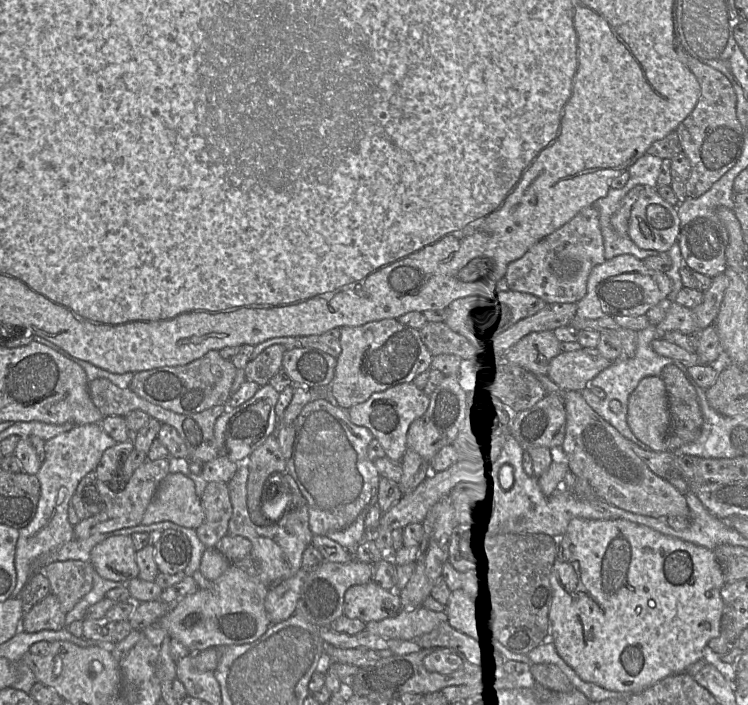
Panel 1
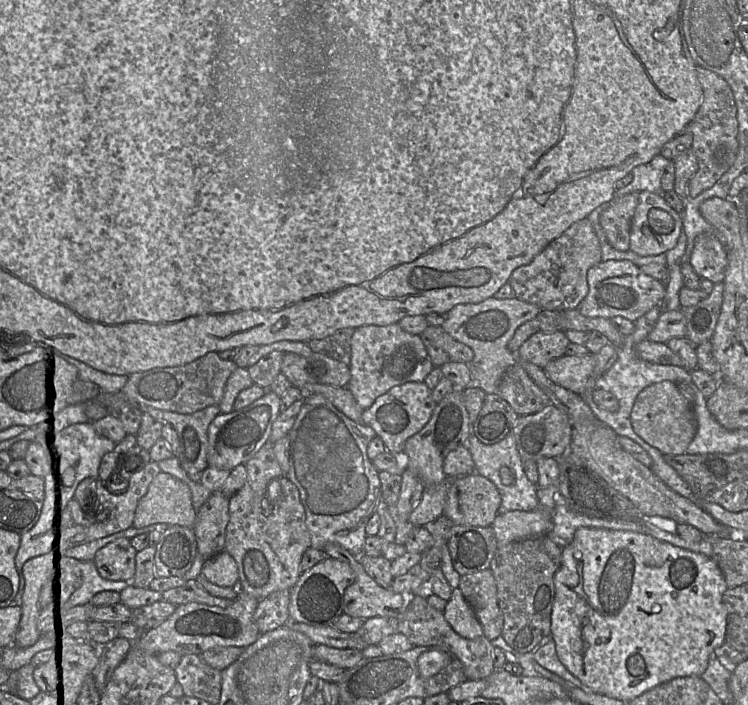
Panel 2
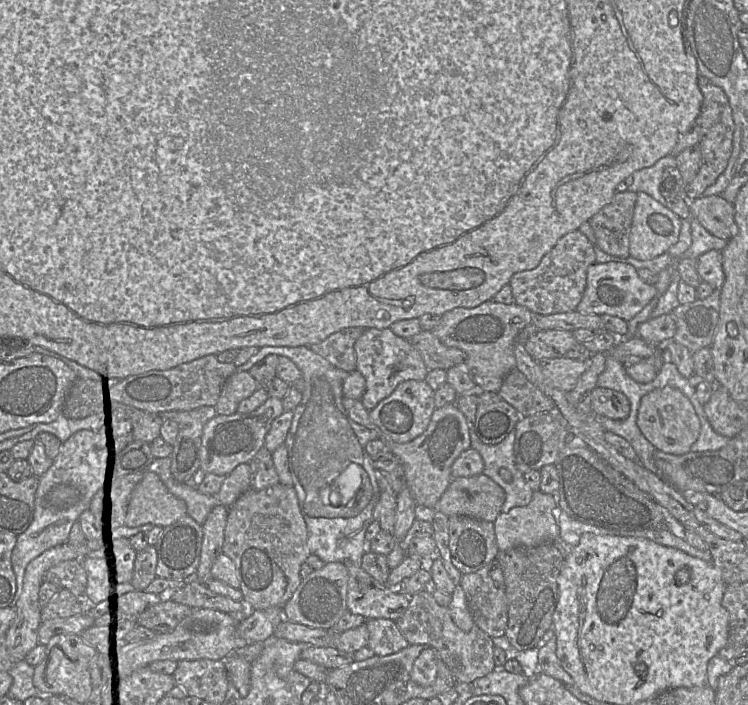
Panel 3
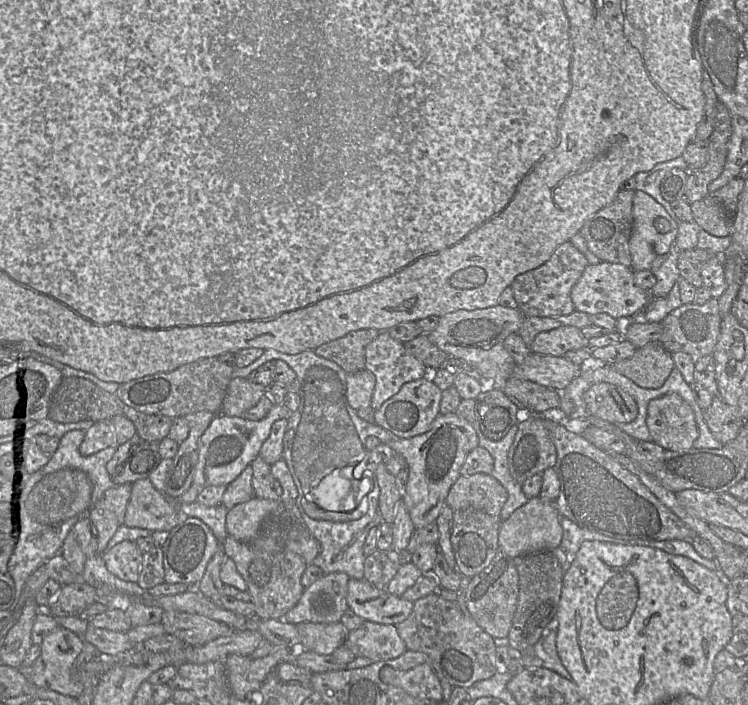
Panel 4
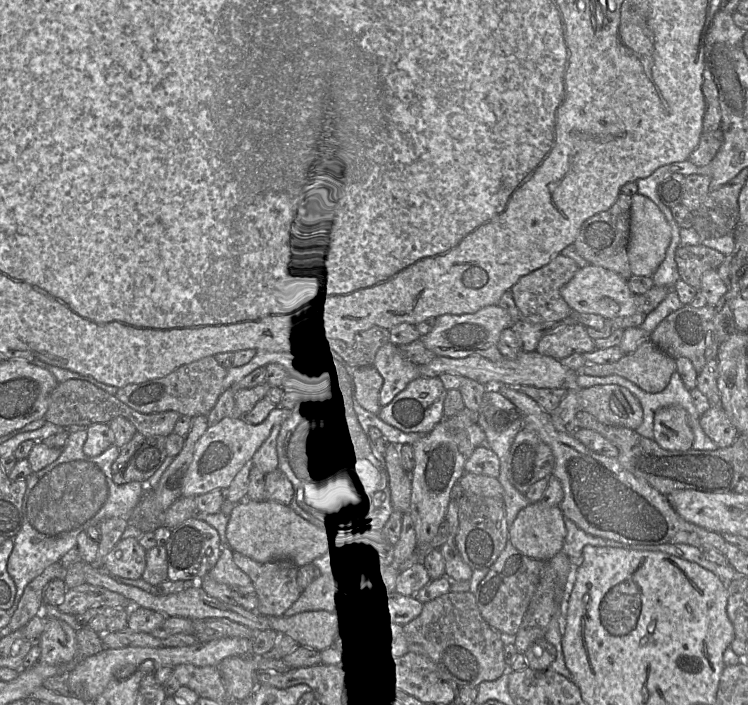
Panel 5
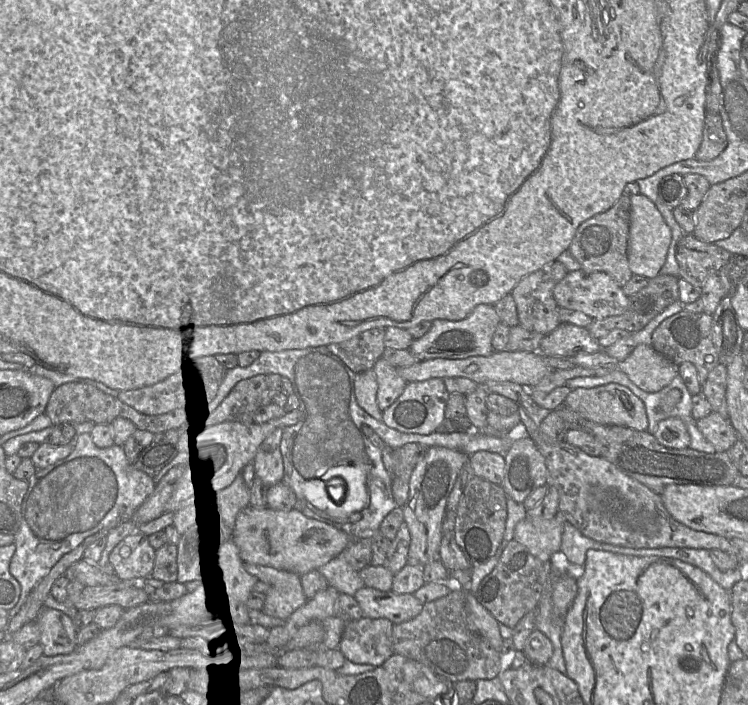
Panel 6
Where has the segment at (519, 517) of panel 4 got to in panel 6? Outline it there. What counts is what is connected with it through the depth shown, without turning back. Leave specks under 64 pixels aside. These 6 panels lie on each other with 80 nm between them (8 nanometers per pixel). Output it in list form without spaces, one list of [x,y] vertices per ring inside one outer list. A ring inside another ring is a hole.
[[[558,513],[551,519],[527,519],[517,523],[514,530],[514,540],[524,545],[529,552],[541,559],[550,560],[553,555],[561,553],[563,526],[566,520]]]

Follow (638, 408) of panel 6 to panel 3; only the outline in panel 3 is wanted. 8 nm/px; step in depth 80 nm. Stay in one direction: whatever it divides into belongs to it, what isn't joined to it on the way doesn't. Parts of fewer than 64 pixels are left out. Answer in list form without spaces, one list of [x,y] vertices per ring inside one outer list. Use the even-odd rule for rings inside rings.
[[[596,386],[591,394],[592,410],[596,415],[621,420],[630,413],[630,402],[621,392]]]

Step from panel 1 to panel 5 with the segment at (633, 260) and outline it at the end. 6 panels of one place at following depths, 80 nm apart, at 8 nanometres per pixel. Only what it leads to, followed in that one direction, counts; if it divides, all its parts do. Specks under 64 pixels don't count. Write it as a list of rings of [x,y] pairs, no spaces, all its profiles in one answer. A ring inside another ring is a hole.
[[[591,264],[579,267],[574,277],[561,289],[561,296],[572,311],[598,314],[605,319],[626,317],[636,310],[636,295],[630,291],[627,280],[611,270]]]

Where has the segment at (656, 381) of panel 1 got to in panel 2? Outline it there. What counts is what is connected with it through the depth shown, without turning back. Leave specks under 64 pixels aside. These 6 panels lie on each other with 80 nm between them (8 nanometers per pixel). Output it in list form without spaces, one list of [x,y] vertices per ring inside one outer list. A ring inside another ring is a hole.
[[[669,381],[652,384],[638,394],[630,421],[634,432],[663,456],[686,453],[698,430],[694,406],[679,392],[676,384]]]

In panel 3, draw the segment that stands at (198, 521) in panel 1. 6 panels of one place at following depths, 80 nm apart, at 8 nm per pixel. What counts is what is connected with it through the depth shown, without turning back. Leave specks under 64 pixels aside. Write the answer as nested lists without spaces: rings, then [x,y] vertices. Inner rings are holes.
[[[146,472],[135,488],[129,510],[129,527],[167,527],[187,515],[182,499],[174,496],[154,472]]]

